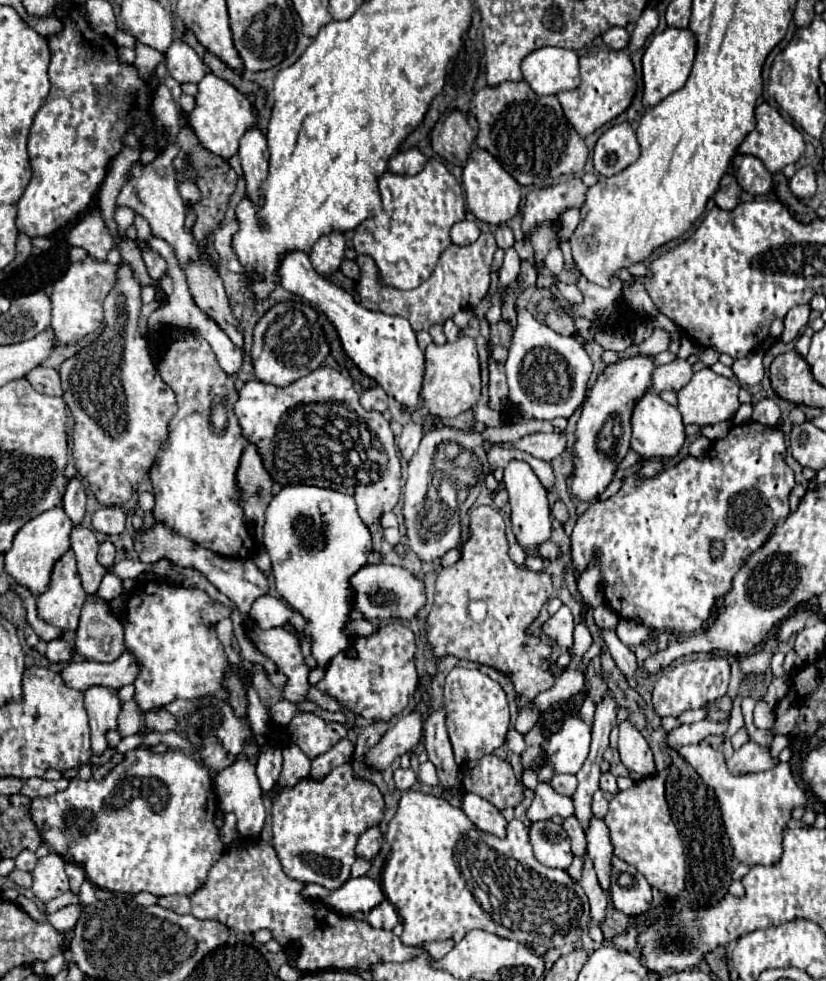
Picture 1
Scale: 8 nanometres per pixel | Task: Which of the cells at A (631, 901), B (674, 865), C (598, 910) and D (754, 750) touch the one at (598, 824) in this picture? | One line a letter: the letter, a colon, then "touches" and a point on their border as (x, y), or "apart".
A: touches (610, 874)
B: touches (610, 836)
C: touches (596, 875)
D: apart

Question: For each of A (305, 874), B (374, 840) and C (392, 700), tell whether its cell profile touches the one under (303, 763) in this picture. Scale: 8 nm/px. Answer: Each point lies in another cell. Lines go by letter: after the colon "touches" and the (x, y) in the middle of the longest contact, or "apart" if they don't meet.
A: touches (292, 785)
B: apart
C: apart

